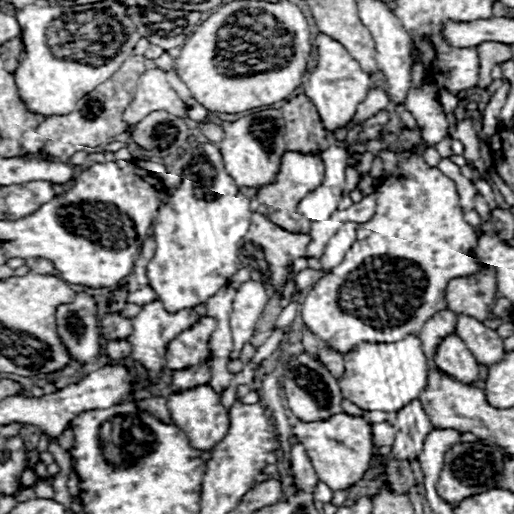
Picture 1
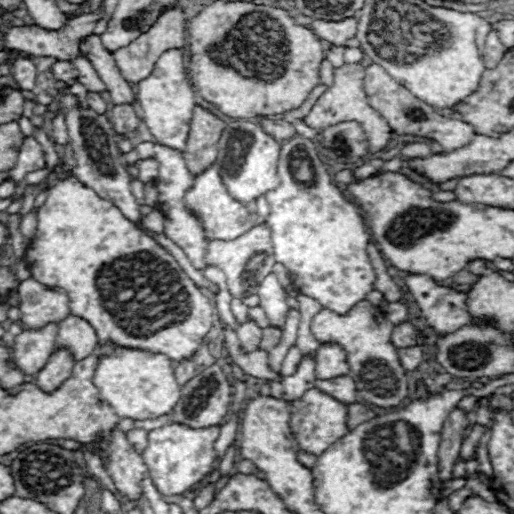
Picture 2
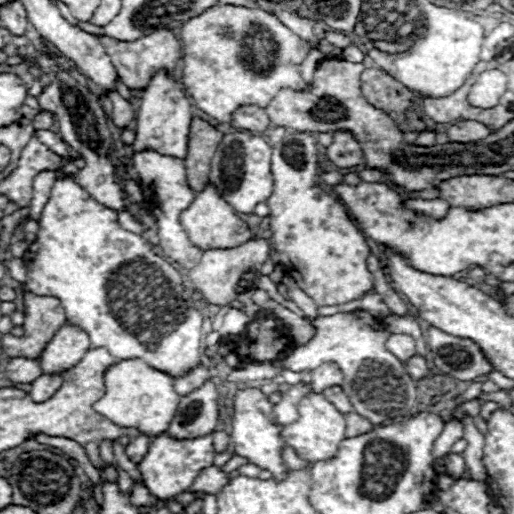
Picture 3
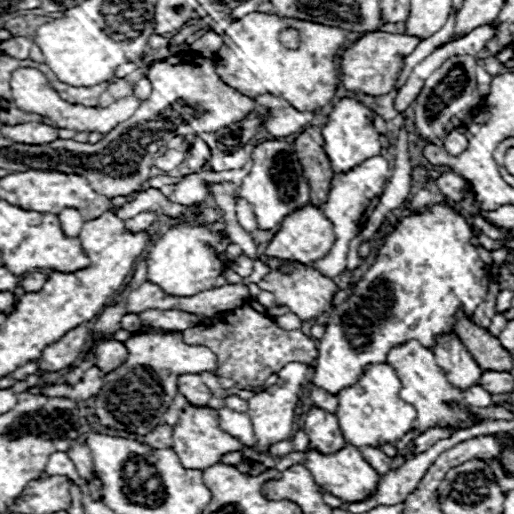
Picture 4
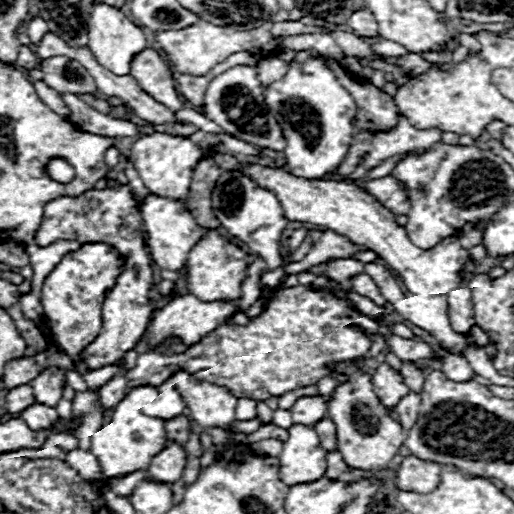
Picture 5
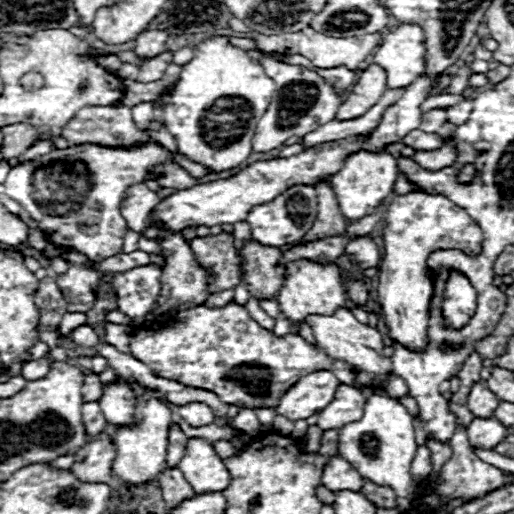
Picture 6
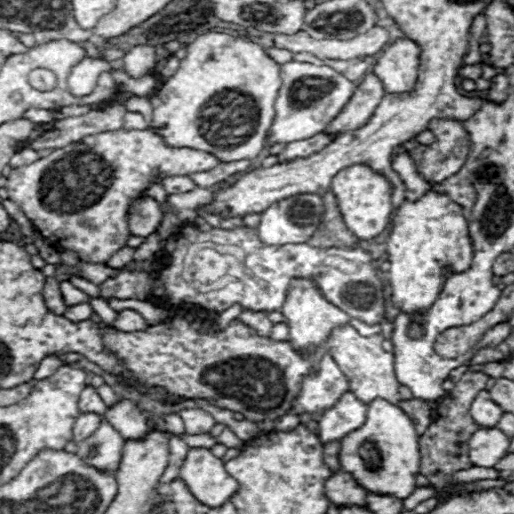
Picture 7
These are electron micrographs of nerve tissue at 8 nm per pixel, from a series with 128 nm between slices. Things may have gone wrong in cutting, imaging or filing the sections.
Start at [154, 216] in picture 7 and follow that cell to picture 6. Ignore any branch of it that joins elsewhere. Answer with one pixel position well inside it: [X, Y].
[138, 202]

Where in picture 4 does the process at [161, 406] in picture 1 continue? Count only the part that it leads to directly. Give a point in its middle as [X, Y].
[162, 437]

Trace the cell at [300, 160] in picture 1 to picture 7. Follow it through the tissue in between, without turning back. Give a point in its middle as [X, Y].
[311, 317]

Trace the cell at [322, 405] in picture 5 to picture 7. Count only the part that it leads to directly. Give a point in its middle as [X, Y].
[198, 422]

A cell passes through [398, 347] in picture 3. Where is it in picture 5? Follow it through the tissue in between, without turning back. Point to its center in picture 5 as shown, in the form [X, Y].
[389, 386]

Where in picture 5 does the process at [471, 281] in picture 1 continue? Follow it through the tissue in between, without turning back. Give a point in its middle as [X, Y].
[20, 371]

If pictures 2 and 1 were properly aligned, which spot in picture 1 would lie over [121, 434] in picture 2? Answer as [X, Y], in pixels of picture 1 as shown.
[399, 437]

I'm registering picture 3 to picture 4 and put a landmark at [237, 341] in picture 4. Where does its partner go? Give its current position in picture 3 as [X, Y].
[276, 341]

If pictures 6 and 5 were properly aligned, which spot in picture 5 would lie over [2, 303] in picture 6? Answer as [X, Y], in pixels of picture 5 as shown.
[501, 306]

